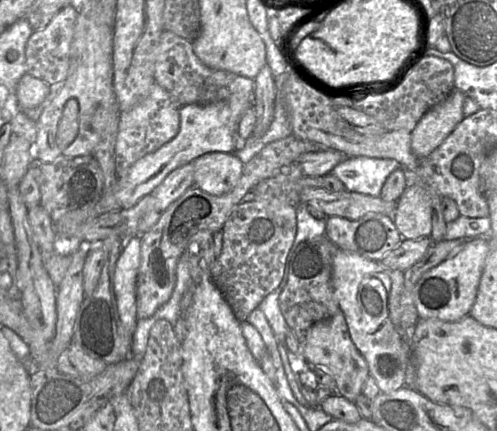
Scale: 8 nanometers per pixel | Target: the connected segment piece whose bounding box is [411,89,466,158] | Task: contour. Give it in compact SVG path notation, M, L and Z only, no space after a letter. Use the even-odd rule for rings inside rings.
M459 90L429 109L411 131L411 150L418 158L430 155L463 120L466 96Z

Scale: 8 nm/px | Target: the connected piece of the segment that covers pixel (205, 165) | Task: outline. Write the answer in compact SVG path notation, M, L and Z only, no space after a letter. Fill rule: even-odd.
M220 151L205 153L192 162L194 185L215 196L223 195L236 186L244 165L236 152Z

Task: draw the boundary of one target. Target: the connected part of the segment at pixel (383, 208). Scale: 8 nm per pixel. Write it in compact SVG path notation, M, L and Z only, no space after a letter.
M305 188L300 203L321 209L327 217L338 216L348 220L358 220L368 213L382 214L393 220L396 212L396 202L347 190L329 192L323 188Z

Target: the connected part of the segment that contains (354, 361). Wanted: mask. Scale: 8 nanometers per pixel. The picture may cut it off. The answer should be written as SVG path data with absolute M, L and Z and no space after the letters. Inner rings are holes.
M341 310L331 318L319 321L308 329L303 345L300 344L300 352L311 366L318 366L329 372L336 381L337 393L355 403L357 397L362 394L369 369L366 360L351 340Z

